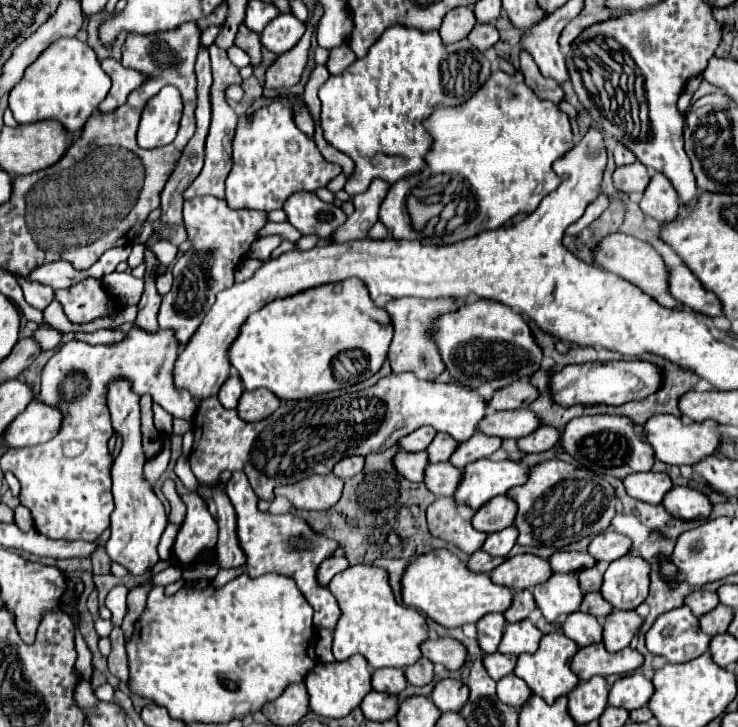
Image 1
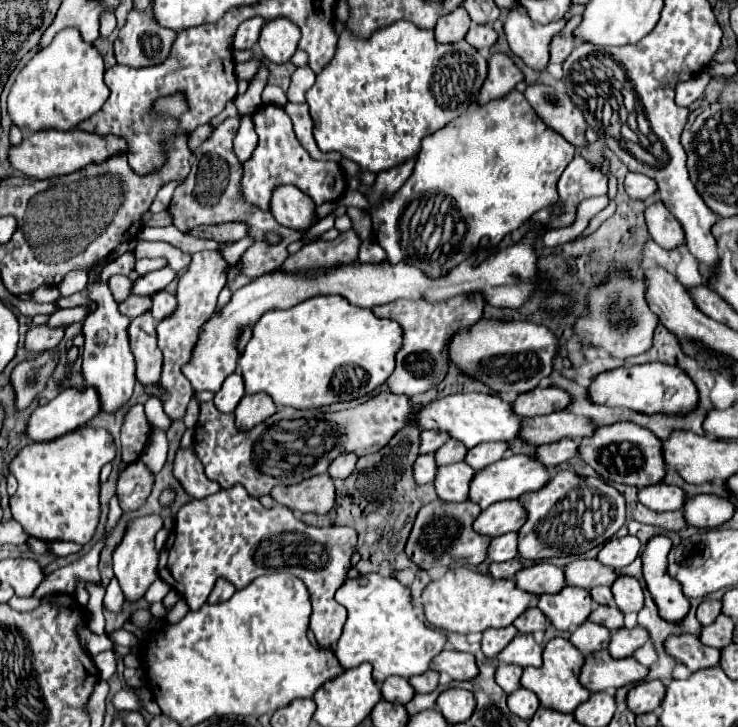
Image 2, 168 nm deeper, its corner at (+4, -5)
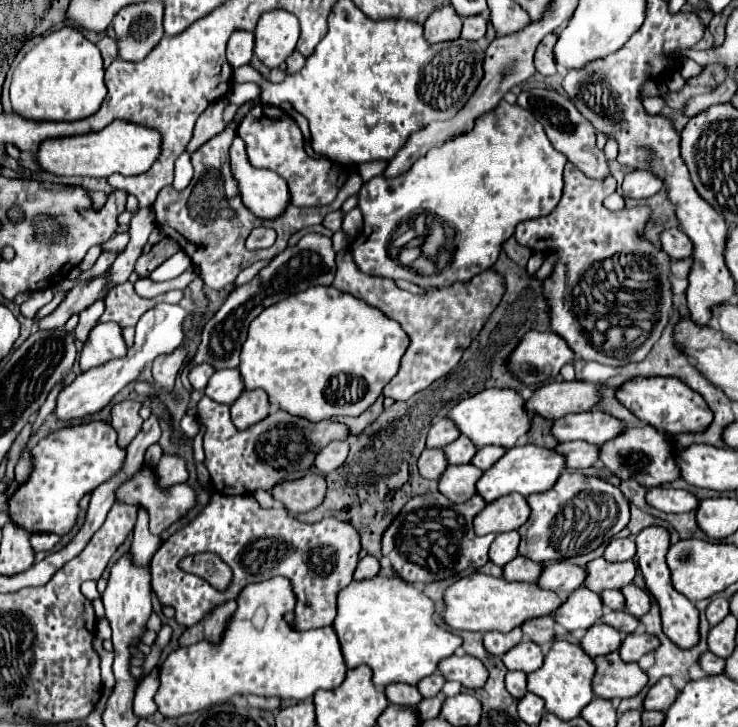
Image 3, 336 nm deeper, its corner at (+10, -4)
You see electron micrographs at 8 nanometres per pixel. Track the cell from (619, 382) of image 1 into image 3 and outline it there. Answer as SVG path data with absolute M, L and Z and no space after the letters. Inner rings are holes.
M633 377L615 389L615 399L647 425L671 435L683 431L701 431L713 419L705 399L677 377Z

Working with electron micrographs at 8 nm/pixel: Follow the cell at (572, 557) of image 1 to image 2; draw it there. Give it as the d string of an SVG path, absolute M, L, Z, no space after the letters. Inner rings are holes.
M575 560L565 566L567 584L591 590L595 586L613 586L617 580L617 570L611 566L603 566L599 560Z

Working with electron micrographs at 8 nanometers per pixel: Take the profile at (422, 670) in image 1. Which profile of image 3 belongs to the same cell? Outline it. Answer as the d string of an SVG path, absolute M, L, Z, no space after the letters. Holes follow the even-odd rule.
M435 671L433 675L429 675L429 677L421 679L421 683L417 683L417 689L421 691L421 695L423 695L423 697L435 697L435 695L441 691L443 683L445 683L443 675L441 675L439 671Z

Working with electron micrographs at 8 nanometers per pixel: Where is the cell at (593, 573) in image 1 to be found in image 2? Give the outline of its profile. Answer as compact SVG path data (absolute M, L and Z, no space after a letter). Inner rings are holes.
M603 586L593 588L591 596L593 596L593 600L597 604L613 604L613 592L611 592L611 588L603 588Z

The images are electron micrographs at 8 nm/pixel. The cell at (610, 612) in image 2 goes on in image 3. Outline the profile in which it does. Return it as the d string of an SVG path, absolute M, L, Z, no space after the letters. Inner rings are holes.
M623 609L621 611L609 611L609 613L605 613L601 617L601 621L607 623L607 625L611 625L611 627L615 627L623 637L629 635L629 633L633 633L637 629L637 625L639 625L639 621L633 615L629 615L627 611L623 611Z

